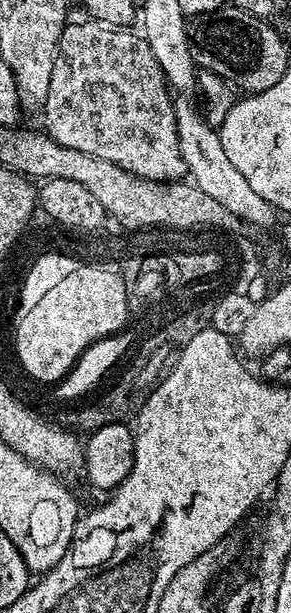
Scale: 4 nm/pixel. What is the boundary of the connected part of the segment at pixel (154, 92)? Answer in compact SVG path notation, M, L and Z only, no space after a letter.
M92 18L84 19L78 24L66 23L57 43L51 82L47 82L43 101L45 135L63 146L71 146L71 150L83 150L83 154L115 162L143 180L180 181L187 169L179 150L177 119L173 113L175 100L165 83L159 62L155 62L155 54L151 54L151 46L147 46L144 36L129 28L116 28Z

